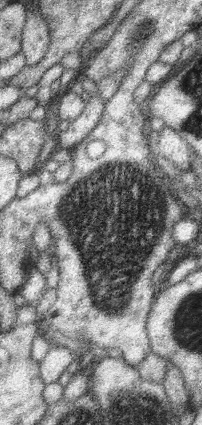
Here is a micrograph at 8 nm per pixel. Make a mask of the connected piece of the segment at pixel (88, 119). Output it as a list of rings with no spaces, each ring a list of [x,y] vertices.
[[[80,72],[76,80],[84,86],[84,92],[90,94],[90,100],[86,102],[82,114],[76,120],[72,120],[70,126],[64,132],[58,132],[58,138],[56,138],[58,146],[56,148],[72,150],[76,144],[80,144],[96,128],[96,124],[102,118],[104,106],[106,106],[106,102],[100,98],[100,92],[96,88],[96,82],[92,82],[84,72]]]

